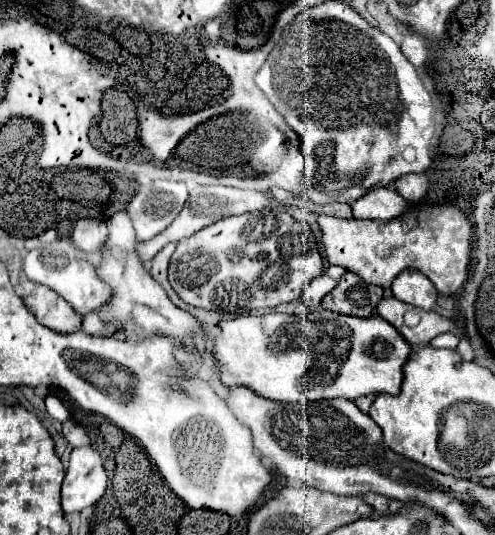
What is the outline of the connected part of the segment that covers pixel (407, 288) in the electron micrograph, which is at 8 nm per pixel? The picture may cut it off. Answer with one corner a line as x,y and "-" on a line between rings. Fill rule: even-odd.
403,270
393,280
391,292
397,300
423,308
423,310
433,310
435,302
437,302
437,290
435,290
433,282
417,270

